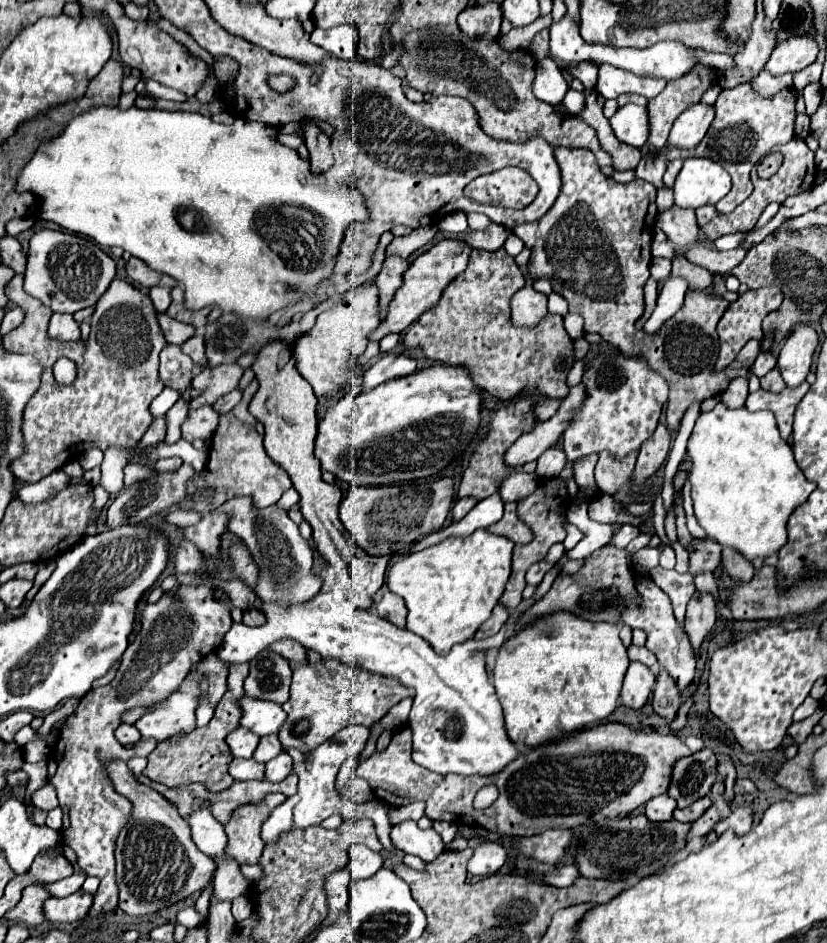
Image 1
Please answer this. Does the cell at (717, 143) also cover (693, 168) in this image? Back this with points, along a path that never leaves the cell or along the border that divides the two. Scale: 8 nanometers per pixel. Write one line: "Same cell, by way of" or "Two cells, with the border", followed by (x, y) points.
Two cells, with the border (683, 160), (694, 157), (705, 157), (708, 159), (712, 159), (712, 161), (716, 161), (716, 163), (719, 163), (730, 174), (730, 192), (715, 206)

